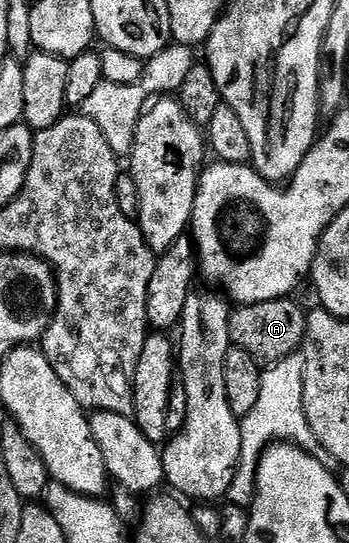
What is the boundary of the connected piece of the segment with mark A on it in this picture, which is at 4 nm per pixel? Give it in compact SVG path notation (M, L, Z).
M281 298L233 307L228 314L233 345L246 350L246 354L253 356L261 366L277 364L282 358L299 353L304 343L308 317L305 309L300 309L294 301L292 298Z

